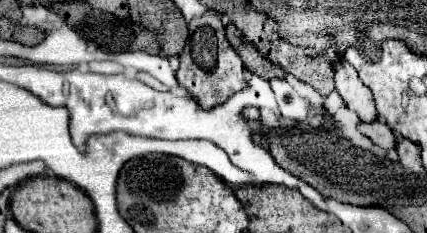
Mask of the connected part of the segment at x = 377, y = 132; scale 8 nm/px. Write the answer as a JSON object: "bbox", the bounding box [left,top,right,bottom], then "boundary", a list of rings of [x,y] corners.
{"bbox":[359,120,395,150],"boundary":[[[375,120],[375,122],[359,122],[359,130],[373,142],[377,144],[379,148],[383,150],[389,150],[389,148],[395,148],[395,136],[393,132],[389,130],[389,126],[385,126],[383,120]]]}

